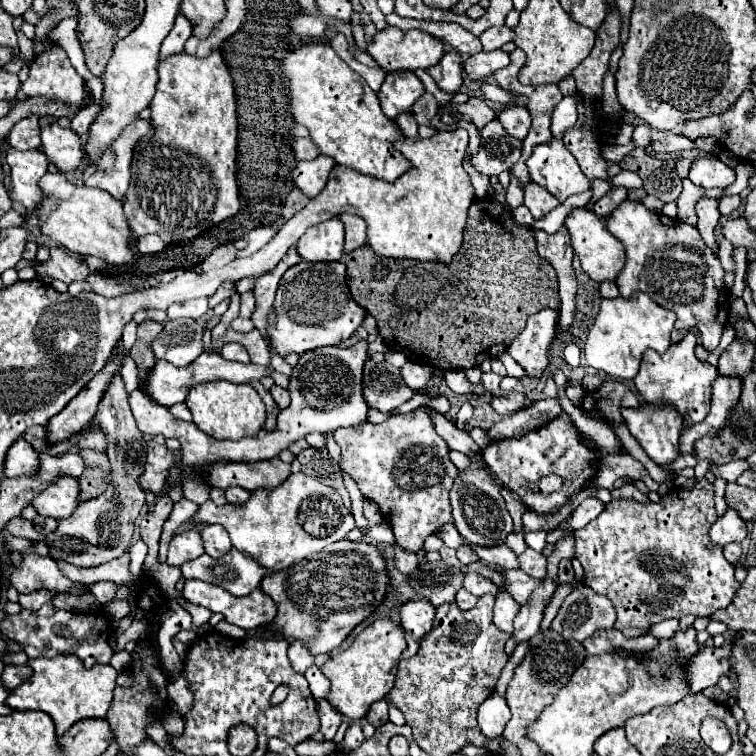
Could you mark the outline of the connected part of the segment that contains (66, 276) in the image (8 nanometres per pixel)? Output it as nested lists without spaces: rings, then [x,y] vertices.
[[[51,248],[51,260],[41,262],[39,270],[43,270],[43,274],[47,274],[51,278],[57,278],[65,284],[85,282],[91,276],[91,270],[89,270],[87,262],[77,260],[75,256],[67,254],[63,248]]]

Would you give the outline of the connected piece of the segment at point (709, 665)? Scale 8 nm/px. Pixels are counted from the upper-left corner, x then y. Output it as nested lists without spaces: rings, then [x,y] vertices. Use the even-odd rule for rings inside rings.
[[[733,630],[725,634],[723,648],[707,648],[703,646],[695,656],[687,660],[685,680],[689,684],[689,694],[699,694],[701,690],[715,686],[719,676],[729,676],[733,670],[729,666],[729,652],[731,652],[731,638]]]

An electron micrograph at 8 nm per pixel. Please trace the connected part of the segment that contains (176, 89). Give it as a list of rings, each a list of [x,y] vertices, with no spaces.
[[[185,50],[179,54],[171,54],[167,58],[161,60],[161,68],[159,68],[159,82],[157,82],[157,94],[149,104],[151,110],[151,134],[147,138],[141,138],[135,144],[135,152],[131,158],[131,184],[129,190],[125,194],[123,200],[123,210],[125,210],[125,218],[127,224],[131,226],[131,232],[135,236],[147,236],[147,234],[159,234],[163,242],[167,244],[175,244],[175,242],[185,242],[191,240],[195,236],[199,236],[203,230],[223,222],[225,218],[231,218],[233,214],[239,212],[241,200],[239,200],[239,188],[237,188],[237,178],[235,178],[235,158],[237,158],[237,112],[235,112],[235,90],[233,90],[233,78],[229,74],[227,64],[223,62],[219,50],[213,50],[209,56],[205,58],[195,58],[191,54],[187,54]]]

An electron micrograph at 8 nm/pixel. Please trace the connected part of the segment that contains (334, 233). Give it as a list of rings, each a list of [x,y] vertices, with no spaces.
[[[331,218],[309,228],[297,240],[297,254],[307,262],[335,262],[343,256],[343,224]]]

